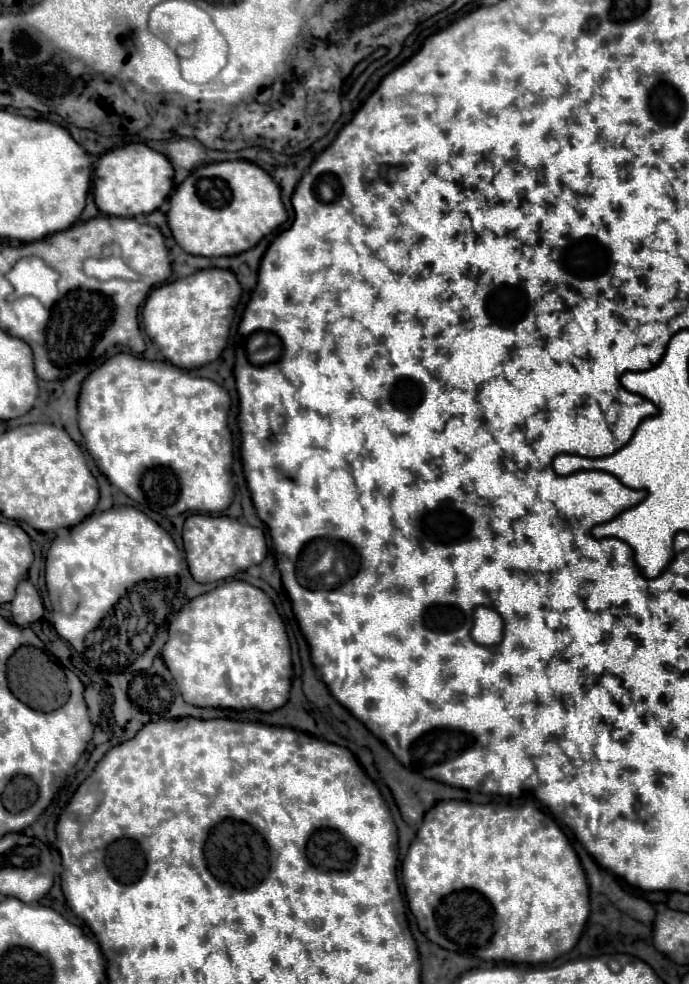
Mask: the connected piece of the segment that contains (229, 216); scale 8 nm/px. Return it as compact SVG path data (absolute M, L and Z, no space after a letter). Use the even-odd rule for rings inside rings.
M222 161L194 169L174 189L168 211L168 225L176 243L186 253L202 257L248 251L286 219L288 213L280 199L280 187L262 167L250 161Z

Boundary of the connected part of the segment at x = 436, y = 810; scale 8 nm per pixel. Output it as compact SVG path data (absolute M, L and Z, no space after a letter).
M440 801L436 803L426 815L424 823L418 829L414 841L410 843L410 849L402 861L402 883L408 897L408 907L415 916L418 927L432 943L438 943L440 947L462 951L466 955L474 955L488 961L510 961L510 963L548 963L556 957L568 953L570 949L560 949L560 941L572 941L572 947L578 943L580 933L586 925L586 919L590 915L590 899L588 899L588 881L582 869L580 859L576 861L576 851L572 849L566 835L560 831L558 823L542 813L534 803L520 805L520 807L502 807L502 805L480 805L470 801Z

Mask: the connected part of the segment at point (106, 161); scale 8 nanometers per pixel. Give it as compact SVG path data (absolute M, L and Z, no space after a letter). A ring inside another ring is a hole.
M130 143L104 153L94 167L94 201L104 215L138 217L156 211L174 187L170 161L144 143Z

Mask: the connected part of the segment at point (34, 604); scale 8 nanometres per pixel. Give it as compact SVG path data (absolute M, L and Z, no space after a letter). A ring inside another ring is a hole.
M22 581L18 585L16 597L10 605L12 605L14 623L18 623L20 627L30 627L44 615L42 599L30 581Z

